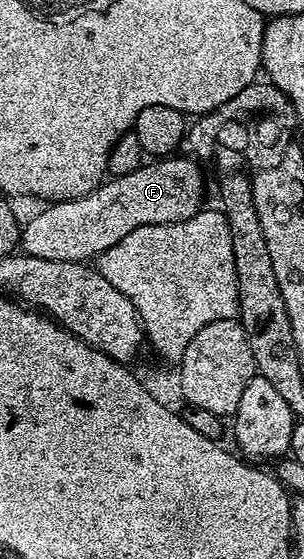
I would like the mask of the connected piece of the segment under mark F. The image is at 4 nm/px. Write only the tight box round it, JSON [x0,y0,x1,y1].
[20,157,202,263]

